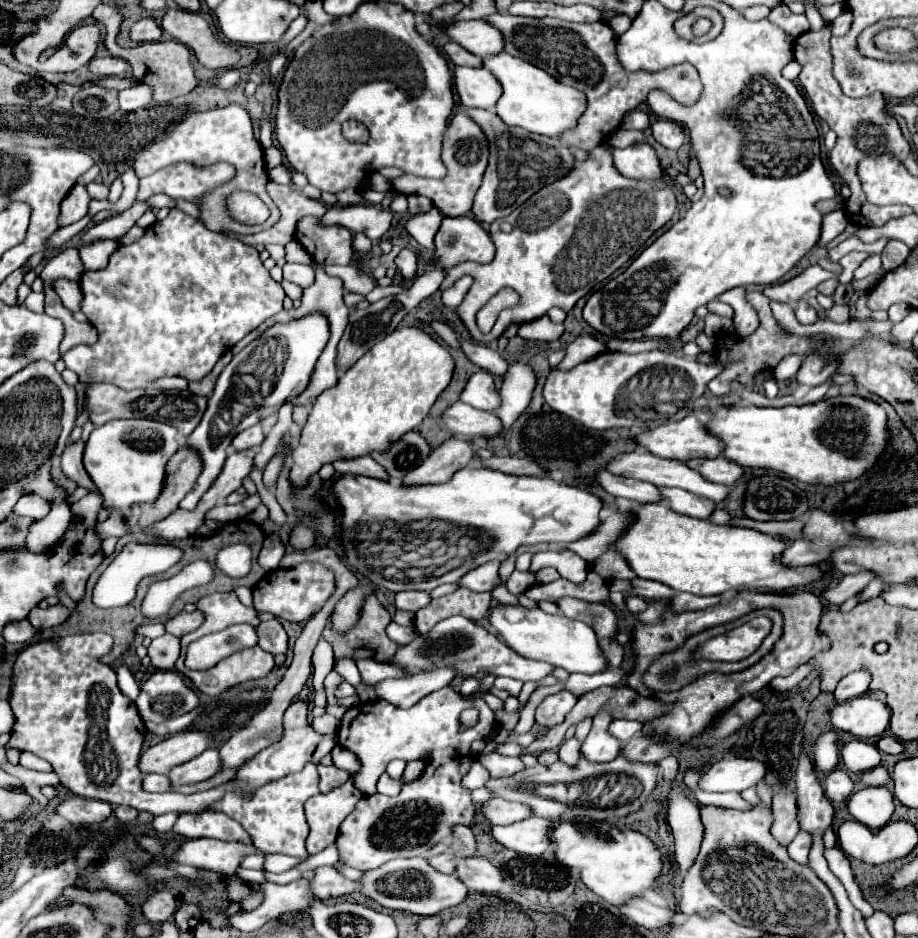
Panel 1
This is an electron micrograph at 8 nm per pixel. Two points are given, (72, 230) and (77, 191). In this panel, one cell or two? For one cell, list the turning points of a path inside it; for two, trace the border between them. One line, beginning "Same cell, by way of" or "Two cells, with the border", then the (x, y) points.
Two cells, with the border (60, 226), (73, 224), (74, 222), (77, 222), (78, 220), (80, 220), (80, 218), (83, 218), (86, 214), (89, 213)

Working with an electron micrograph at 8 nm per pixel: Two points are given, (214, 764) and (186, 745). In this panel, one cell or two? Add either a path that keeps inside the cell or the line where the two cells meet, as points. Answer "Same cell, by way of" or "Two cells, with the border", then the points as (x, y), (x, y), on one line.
Two cells, with the border (167, 775), (173, 767), (197, 758), (212, 745)

